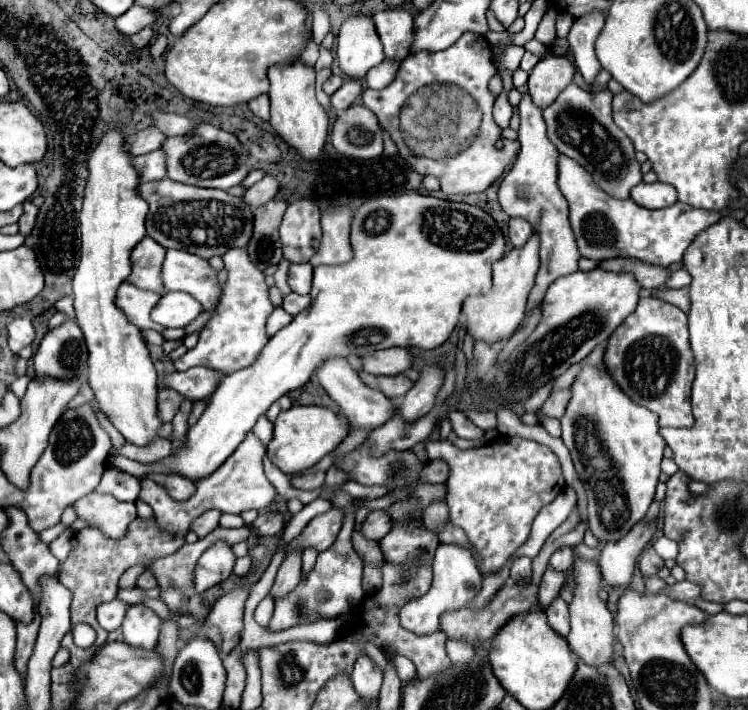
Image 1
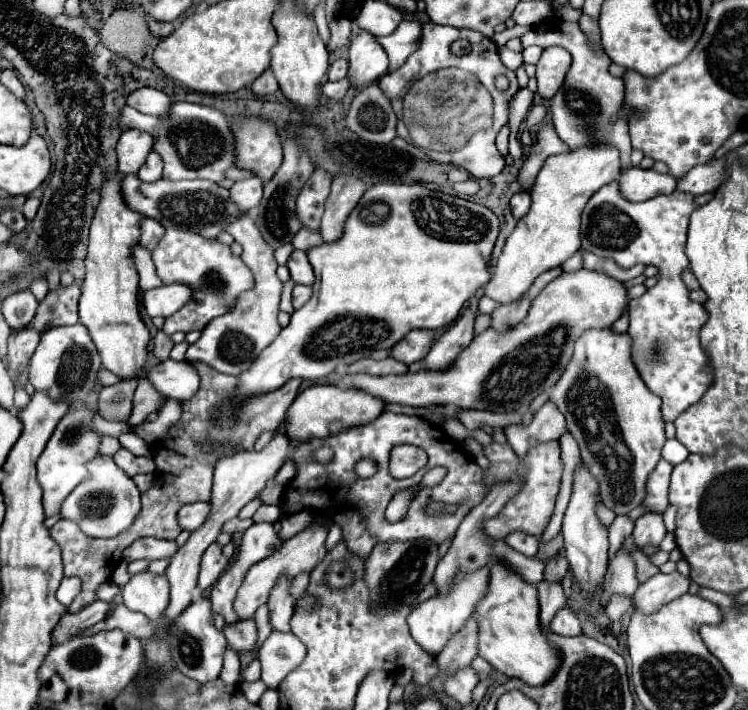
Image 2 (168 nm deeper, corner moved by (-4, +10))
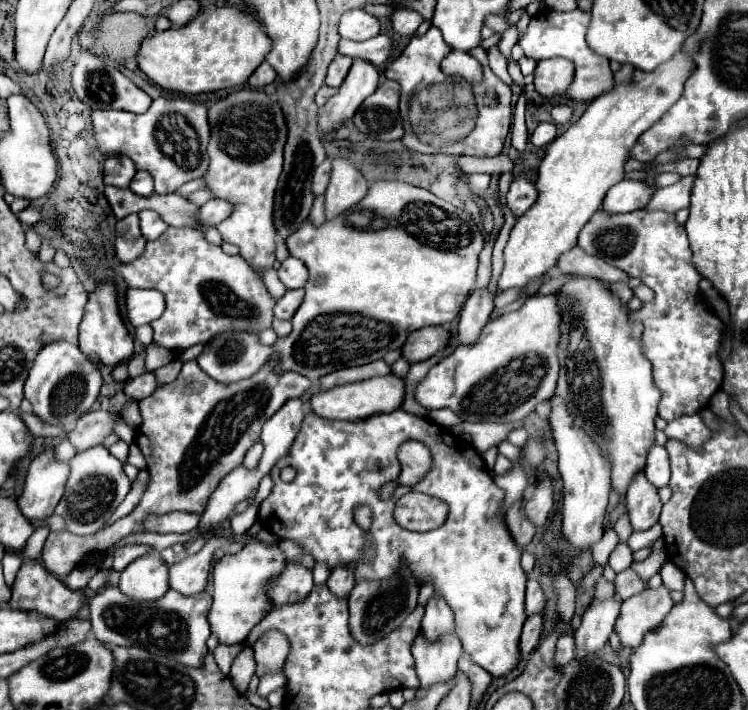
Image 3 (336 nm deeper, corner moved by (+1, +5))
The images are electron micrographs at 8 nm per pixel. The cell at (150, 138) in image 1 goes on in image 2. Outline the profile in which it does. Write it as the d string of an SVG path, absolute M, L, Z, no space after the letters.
M127 129L123 131L119 145L117 145L117 155L119 155L119 173L137 173L137 169L143 165L147 153L153 147L153 137L145 131L139 129Z

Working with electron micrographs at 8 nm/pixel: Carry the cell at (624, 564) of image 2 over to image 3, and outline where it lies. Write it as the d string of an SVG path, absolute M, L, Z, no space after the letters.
M614 594L608 600L594 600L592 606L584 612L580 628L574 632L576 640L576 658L594 656L614 630L622 600Z

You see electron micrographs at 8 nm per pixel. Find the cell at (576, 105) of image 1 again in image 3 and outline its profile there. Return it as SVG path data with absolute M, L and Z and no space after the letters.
M544 8L544 10L540 10L538 14L532 16L526 32L518 38L518 46L524 50L526 57L533 58L536 61L553 56L562 56L562 58L572 60L574 66L576 66L576 76L574 76L572 86L566 90L566 94L568 94L570 100L584 102L584 104L590 104L596 96L612 90L612 86L614 86L614 78L612 78L608 58L594 54L590 50L590 46L586 44L588 18L590 18L590 12L584 12L580 8L576 8L572 12L558 12L558 10Z

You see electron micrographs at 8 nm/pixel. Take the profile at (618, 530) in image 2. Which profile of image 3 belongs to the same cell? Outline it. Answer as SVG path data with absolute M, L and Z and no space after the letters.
M600 578L600 582L596 584L596 592L594 592L594 598L596 600L604 600L604 598L610 598L614 594L614 586L608 584L604 578Z

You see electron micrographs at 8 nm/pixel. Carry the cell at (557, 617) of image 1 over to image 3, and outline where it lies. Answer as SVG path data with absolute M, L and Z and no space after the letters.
M562 634L556 644L556 666L566 666L574 658L574 638L570 634Z

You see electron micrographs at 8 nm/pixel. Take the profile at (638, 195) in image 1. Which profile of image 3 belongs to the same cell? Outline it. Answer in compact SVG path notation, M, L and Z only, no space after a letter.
M622 180L608 190L600 210L604 210L606 214L634 212L638 208L644 208L652 194L654 194L654 190L648 190L648 186L644 186L644 182Z

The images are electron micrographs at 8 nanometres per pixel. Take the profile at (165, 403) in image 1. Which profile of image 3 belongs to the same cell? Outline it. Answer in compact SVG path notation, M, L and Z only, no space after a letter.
M96 410L78 418L74 430L68 434L68 440L76 448L76 454L80 454L92 446L102 444L108 434L112 434L112 414Z

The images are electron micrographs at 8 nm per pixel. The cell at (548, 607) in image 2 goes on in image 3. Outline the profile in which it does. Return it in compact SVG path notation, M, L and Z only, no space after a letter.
M536 614L532 618L526 620L524 628L522 628L522 636L520 636L520 658L526 658L532 648L538 644L542 634L542 614Z

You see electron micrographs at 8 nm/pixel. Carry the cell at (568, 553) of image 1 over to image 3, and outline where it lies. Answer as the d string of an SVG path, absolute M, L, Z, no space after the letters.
M528 580L528 588L526 588L526 616L534 616L540 614L540 610L544 610L546 598L542 594L542 588L536 580Z

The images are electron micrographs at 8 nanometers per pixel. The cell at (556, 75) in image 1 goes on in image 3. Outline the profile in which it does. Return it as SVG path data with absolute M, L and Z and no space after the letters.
M566 58L540 60L534 70L534 86L546 98L564 94L566 88L572 84L572 80L574 80L574 64Z

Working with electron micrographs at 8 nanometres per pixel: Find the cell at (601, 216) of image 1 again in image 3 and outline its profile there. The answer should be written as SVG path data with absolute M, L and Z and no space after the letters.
M636 210L614 216L596 212L582 228L578 246L588 254L604 258L628 276L640 278L656 294L652 302L630 316L644 324L642 344L654 366L654 382L662 392L658 414L670 422L678 416L702 410L724 378L718 350L726 326L700 296L698 282L702 276L692 264L692 250L684 226L678 226L674 214L666 212Z

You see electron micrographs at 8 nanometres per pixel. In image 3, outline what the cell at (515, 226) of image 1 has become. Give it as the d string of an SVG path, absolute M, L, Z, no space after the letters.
M516 176L510 182L508 194L506 194L506 206L516 218L520 218L526 210L530 210L536 200L538 200L538 190L532 180L528 180L526 176Z

